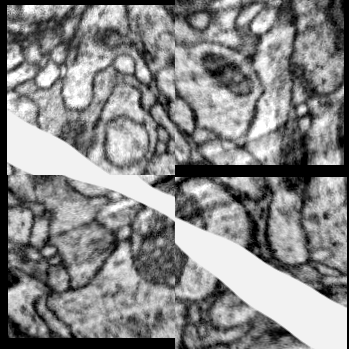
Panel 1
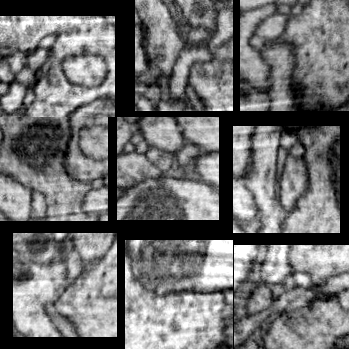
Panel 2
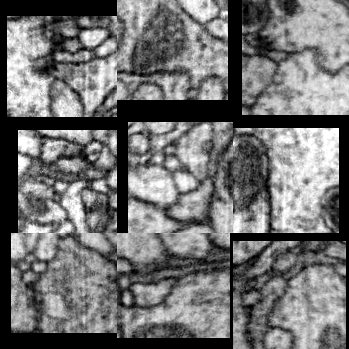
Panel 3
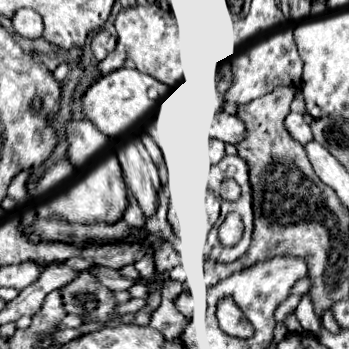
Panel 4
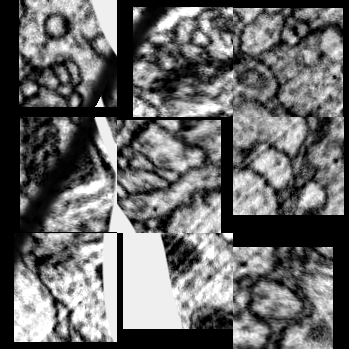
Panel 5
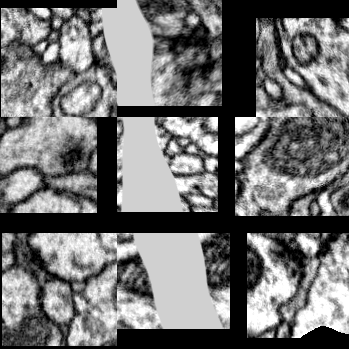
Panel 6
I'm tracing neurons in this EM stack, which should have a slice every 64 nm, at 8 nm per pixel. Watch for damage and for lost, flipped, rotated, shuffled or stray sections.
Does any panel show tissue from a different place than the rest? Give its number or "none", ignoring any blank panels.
none

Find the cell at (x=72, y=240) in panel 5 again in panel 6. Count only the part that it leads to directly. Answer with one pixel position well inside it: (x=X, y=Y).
(x=325, y=128)

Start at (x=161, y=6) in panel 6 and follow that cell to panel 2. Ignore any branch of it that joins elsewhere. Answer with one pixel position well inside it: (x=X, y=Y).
(x=199, y=9)

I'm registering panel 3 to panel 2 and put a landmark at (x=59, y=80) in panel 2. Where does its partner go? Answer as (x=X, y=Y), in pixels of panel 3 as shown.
(x=76, y=83)

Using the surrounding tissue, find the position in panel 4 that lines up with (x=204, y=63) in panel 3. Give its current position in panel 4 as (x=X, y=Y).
(x=269, y=145)

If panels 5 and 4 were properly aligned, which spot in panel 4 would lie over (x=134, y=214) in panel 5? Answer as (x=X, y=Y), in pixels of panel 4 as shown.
(x=228, y=124)

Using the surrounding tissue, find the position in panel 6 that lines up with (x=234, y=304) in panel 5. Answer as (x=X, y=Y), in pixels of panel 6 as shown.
(x=82, y=303)

